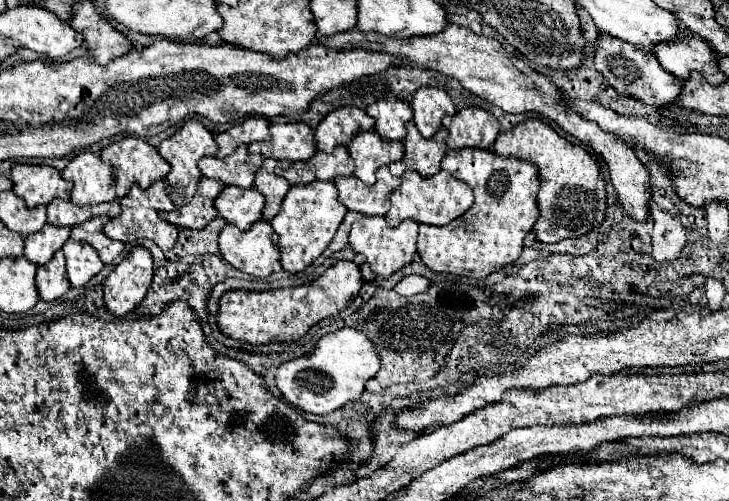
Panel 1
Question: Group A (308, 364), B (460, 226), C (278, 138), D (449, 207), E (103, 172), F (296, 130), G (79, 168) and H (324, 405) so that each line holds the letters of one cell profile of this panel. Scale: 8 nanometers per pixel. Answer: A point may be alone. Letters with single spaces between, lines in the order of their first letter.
A H
B
C F
D
E G

